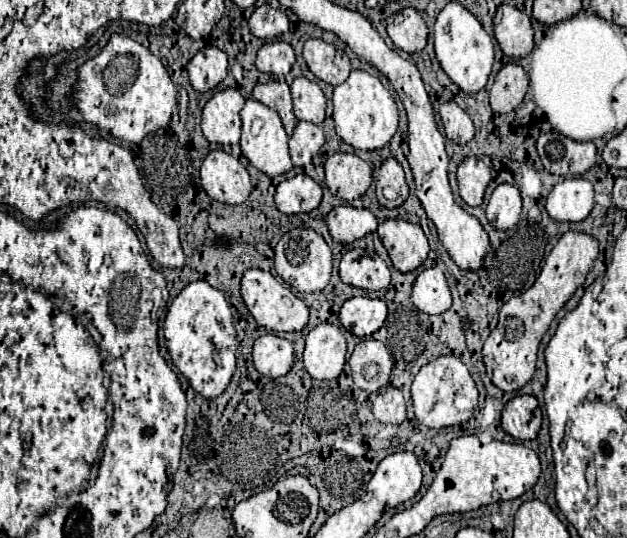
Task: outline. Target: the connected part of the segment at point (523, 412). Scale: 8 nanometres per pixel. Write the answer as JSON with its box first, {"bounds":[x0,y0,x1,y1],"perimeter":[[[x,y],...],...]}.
{"bounds":[502,396,542,440],"perimeter":[[[514,396],[502,410],[502,428],[516,440],[534,440],[540,432],[542,410],[536,396]]]}

